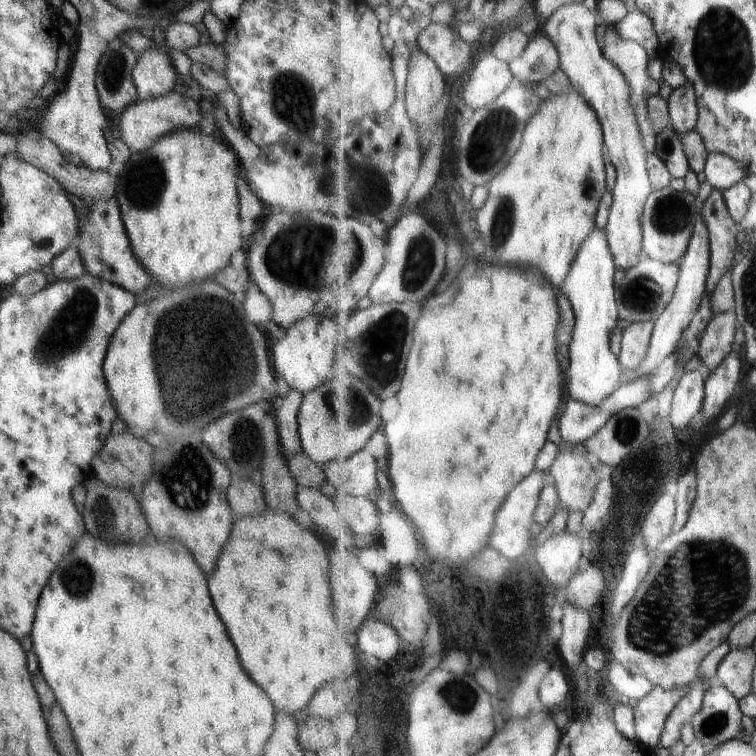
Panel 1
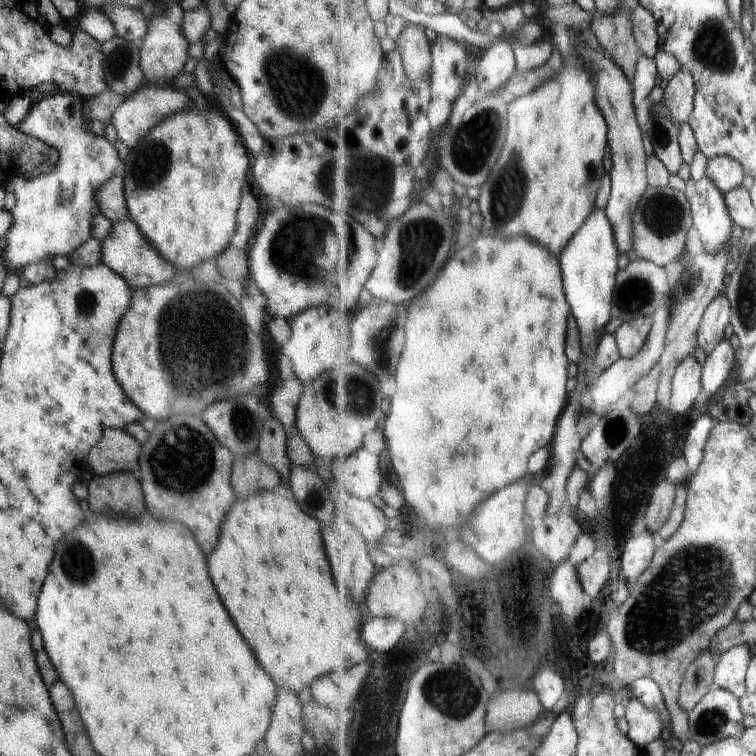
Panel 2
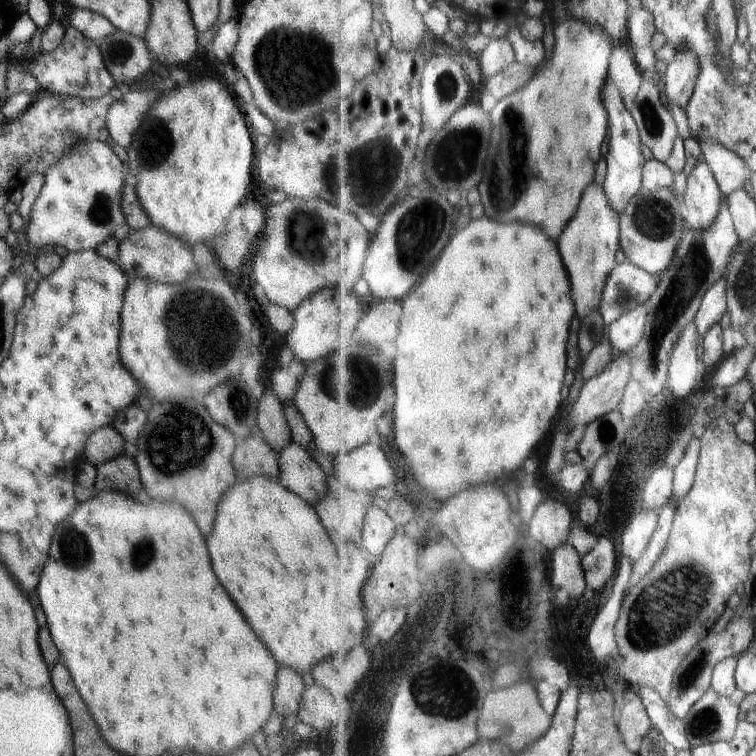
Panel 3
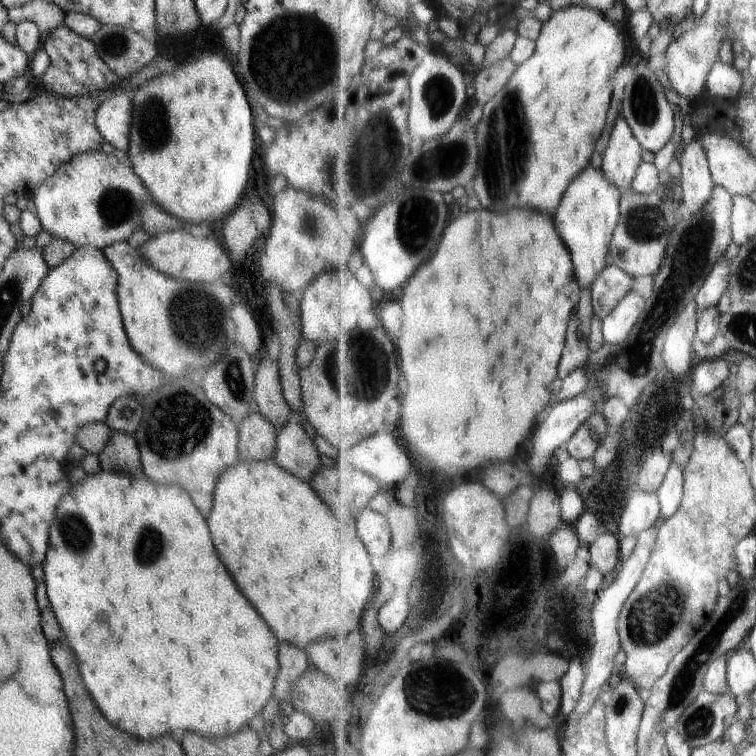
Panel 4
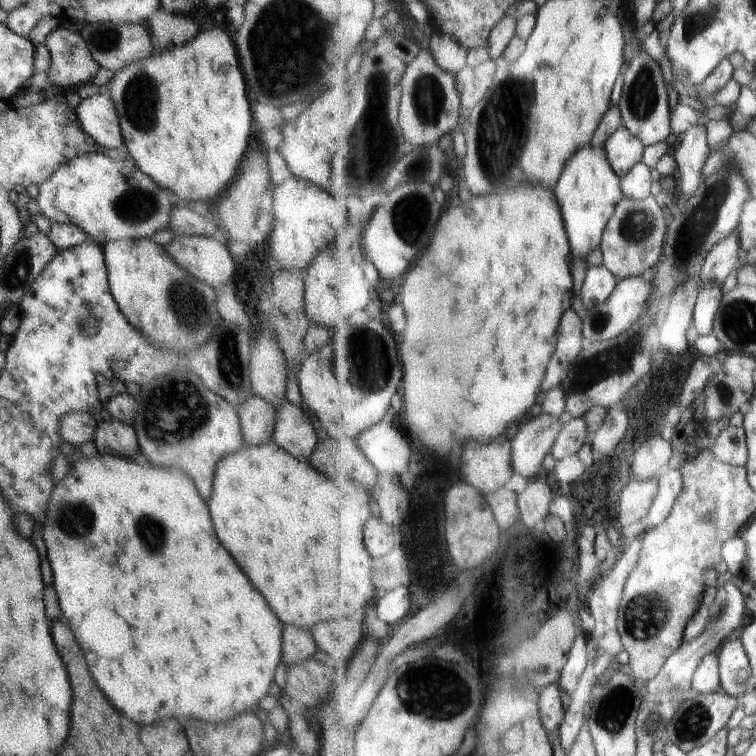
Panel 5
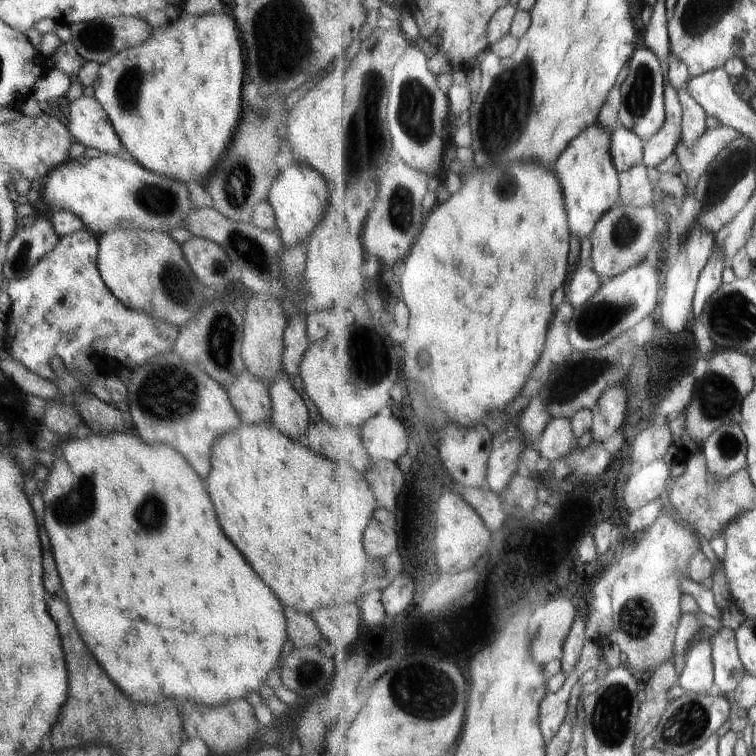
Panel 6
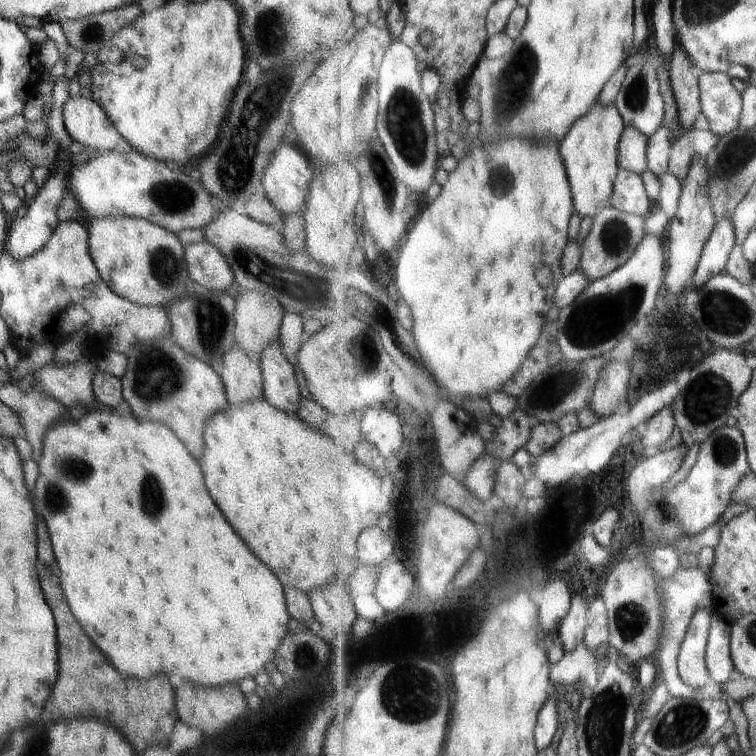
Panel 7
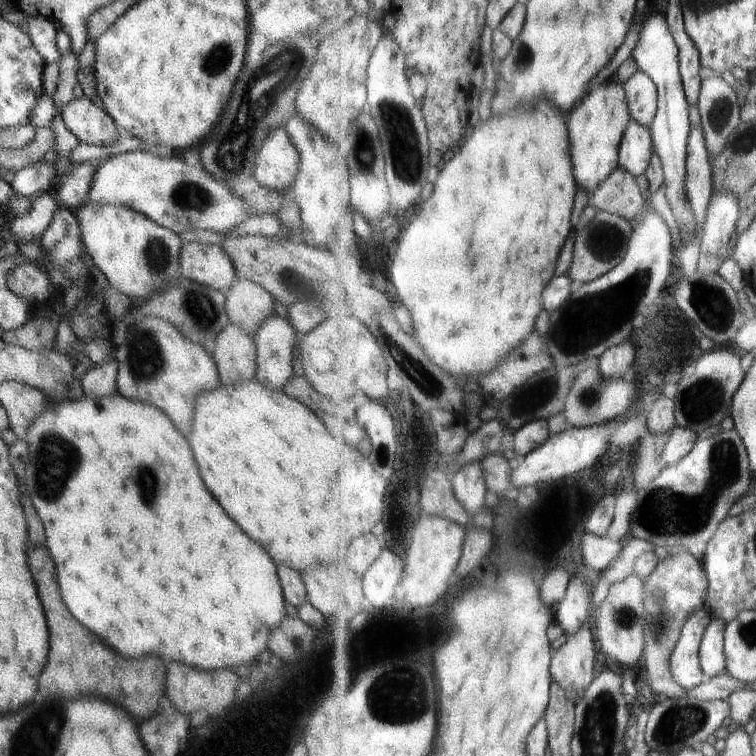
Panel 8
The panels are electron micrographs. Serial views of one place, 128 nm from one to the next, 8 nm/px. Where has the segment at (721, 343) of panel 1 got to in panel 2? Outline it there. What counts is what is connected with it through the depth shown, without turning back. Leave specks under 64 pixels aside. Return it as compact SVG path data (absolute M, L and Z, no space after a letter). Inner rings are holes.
M720 295L706 311L699 334L699 345L712 354L726 338L726 330L733 322L732 298Z

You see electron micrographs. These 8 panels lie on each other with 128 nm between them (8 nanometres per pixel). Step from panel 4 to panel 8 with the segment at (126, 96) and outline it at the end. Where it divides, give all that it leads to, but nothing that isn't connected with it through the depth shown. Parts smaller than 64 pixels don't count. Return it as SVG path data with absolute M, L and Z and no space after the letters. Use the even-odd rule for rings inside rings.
M86 96L65 104L61 117L68 130L82 143L110 145L120 139L112 117Z

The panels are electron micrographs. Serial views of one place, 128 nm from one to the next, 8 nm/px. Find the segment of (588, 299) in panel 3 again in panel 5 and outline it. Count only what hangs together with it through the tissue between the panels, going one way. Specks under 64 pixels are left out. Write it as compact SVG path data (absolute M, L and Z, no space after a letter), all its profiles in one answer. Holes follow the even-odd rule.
M594 144L586 147L586 150L582 149L580 154L567 164L556 187L556 196L565 214L574 259L587 261L586 258L596 248L601 248L606 229L617 214L617 206L626 197L621 179L610 164L607 150Z

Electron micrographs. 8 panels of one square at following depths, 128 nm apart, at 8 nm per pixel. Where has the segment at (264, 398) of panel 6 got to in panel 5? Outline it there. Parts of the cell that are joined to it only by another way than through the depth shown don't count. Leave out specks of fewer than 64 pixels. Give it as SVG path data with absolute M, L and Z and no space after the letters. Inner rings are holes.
M252 394L242 401L237 415L241 424L244 447L258 446L273 440L275 408Z

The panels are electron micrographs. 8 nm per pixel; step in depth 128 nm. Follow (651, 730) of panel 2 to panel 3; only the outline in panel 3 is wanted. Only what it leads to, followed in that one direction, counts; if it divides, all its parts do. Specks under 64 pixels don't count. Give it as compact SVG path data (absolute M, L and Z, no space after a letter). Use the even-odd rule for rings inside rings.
M636 687L626 690L626 703L620 719L620 730L626 744L634 751L640 752L645 738L654 728L652 717L645 700Z

